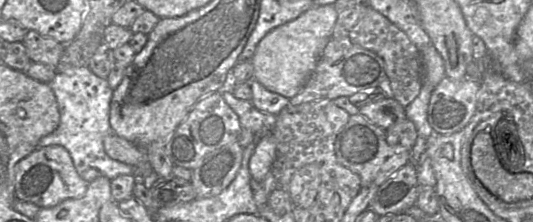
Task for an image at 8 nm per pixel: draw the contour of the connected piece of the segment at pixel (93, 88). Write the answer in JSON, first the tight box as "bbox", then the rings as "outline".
{"bbox":[37,66,135,183],"outline":[[[84,66],[56,73],[48,85],[56,99],[59,123],[53,132],[38,141],[37,148],[51,145],[64,147],[70,154],[78,175],[88,183],[99,176],[110,180],[119,175],[135,177],[134,166],[113,160],[104,151],[103,139],[111,132],[109,111],[113,93],[106,79],[96,76]]]}

